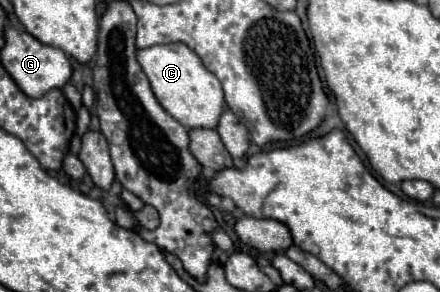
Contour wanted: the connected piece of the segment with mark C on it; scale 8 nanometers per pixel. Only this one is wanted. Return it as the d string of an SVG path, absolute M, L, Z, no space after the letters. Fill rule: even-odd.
M183 43L153 45L137 51L137 61L151 81L153 93L163 109L175 117L187 131L191 129L215 129L221 113L225 111L225 99L219 79L203 67L199 57Z

